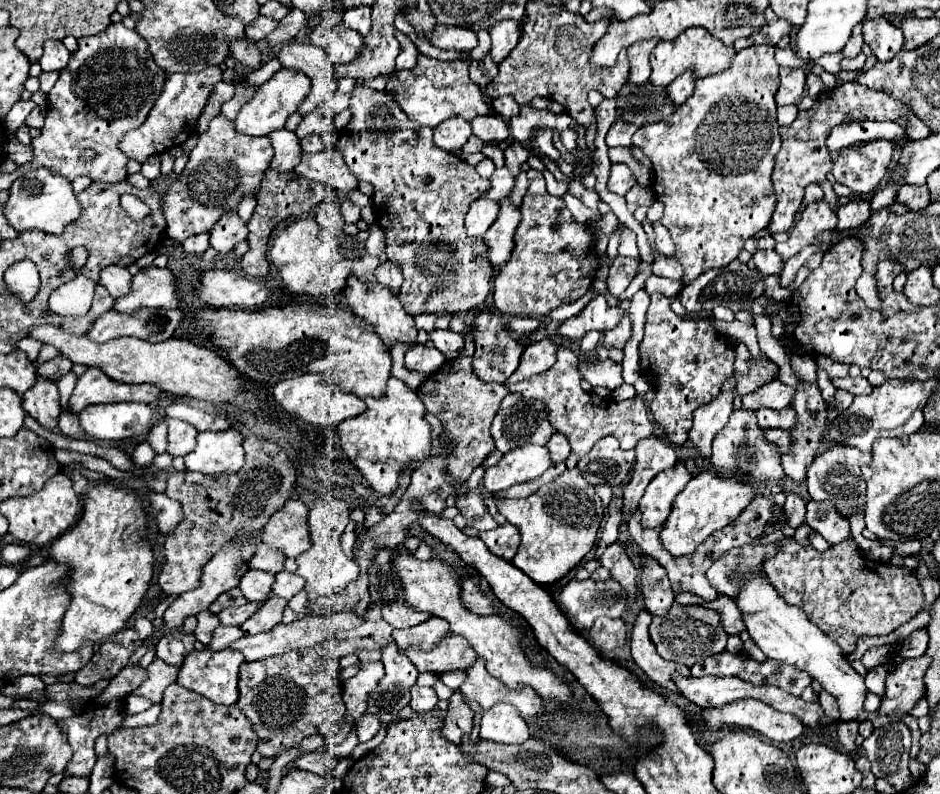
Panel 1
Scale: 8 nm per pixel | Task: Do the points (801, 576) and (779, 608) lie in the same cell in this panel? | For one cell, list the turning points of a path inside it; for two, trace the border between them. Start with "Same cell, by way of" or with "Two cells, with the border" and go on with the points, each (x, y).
Two cells, with the border (763, 570), (767, 573), (767, 577), (770, 577), (775, 589), (779, 590), (781, 597), (791, 605), (798, 605), (806, 613), (809, 621), (816, 625)

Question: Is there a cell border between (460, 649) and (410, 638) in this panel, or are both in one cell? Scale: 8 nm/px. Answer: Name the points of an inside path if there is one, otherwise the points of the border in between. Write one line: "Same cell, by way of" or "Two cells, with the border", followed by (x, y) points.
Two cells, with the border (405, 651), (427, 652), (435, 650), (435, 647), (437, 647), (439, 641), (441, 641), (443, 637), (445, 637), (445, 635), (449, 633), (450, 630)

